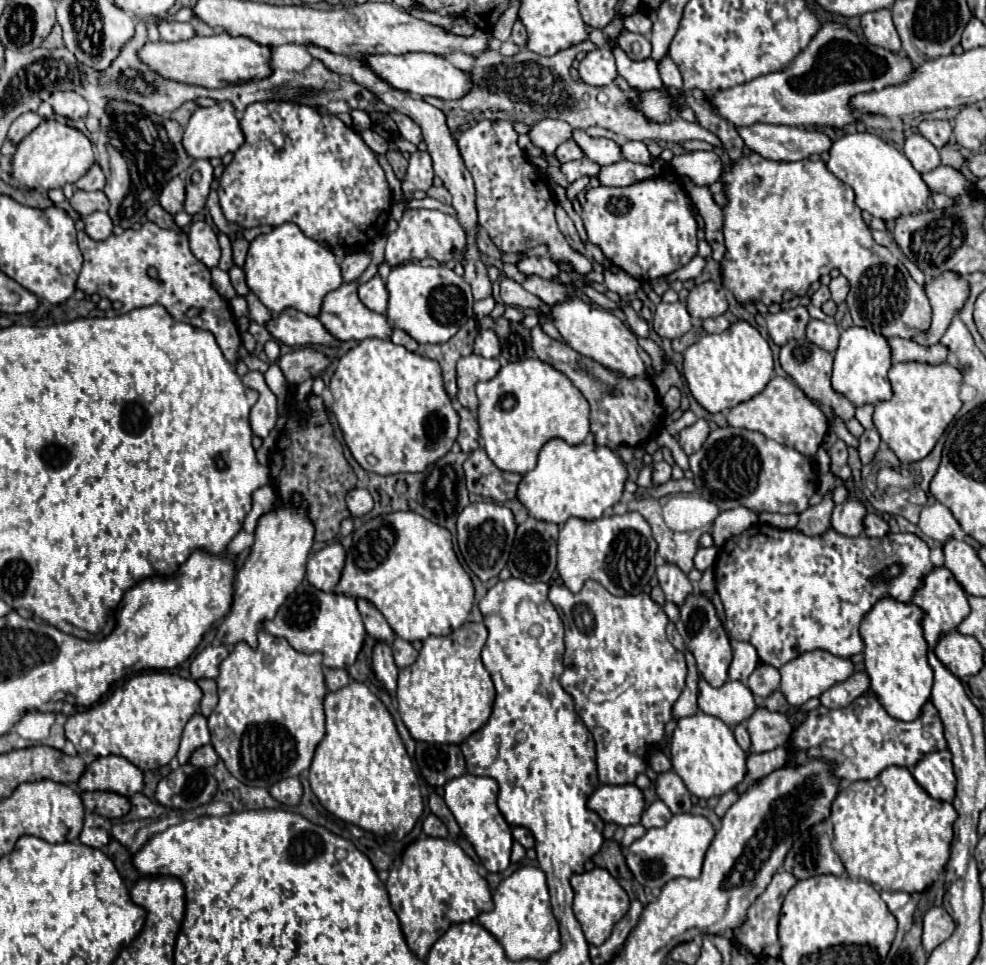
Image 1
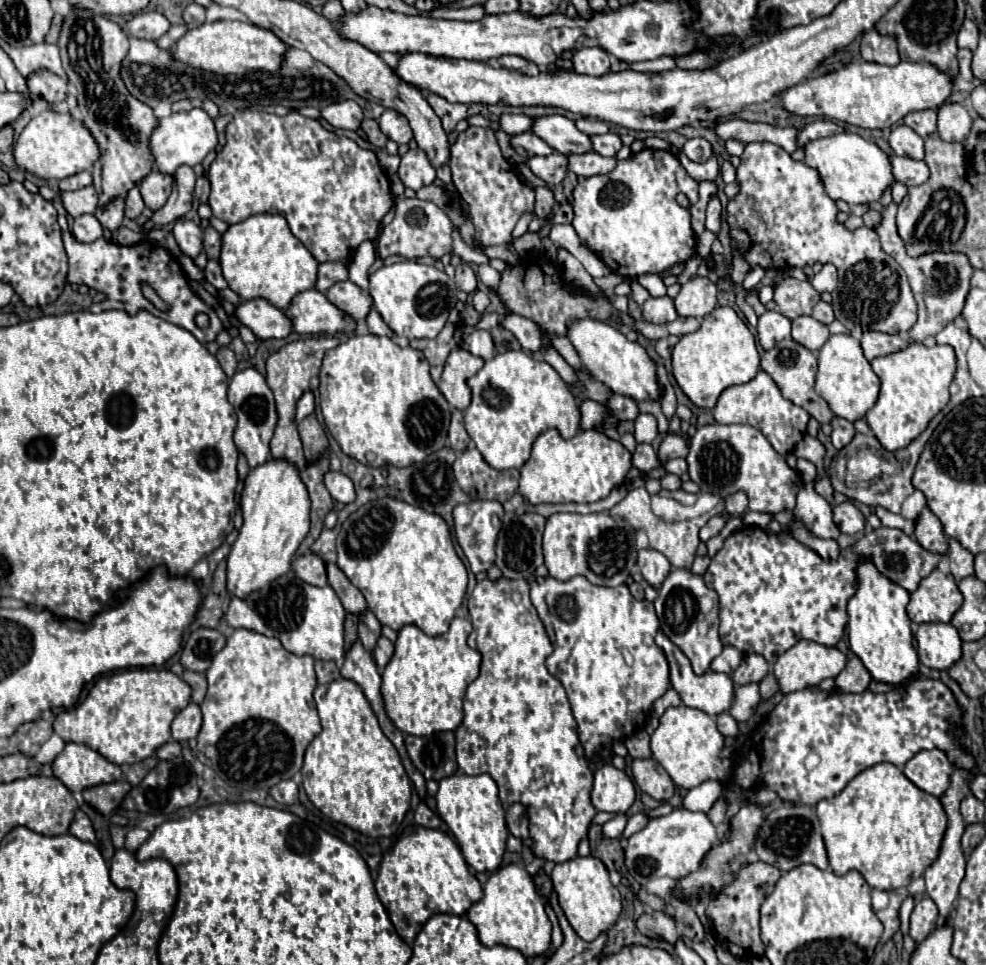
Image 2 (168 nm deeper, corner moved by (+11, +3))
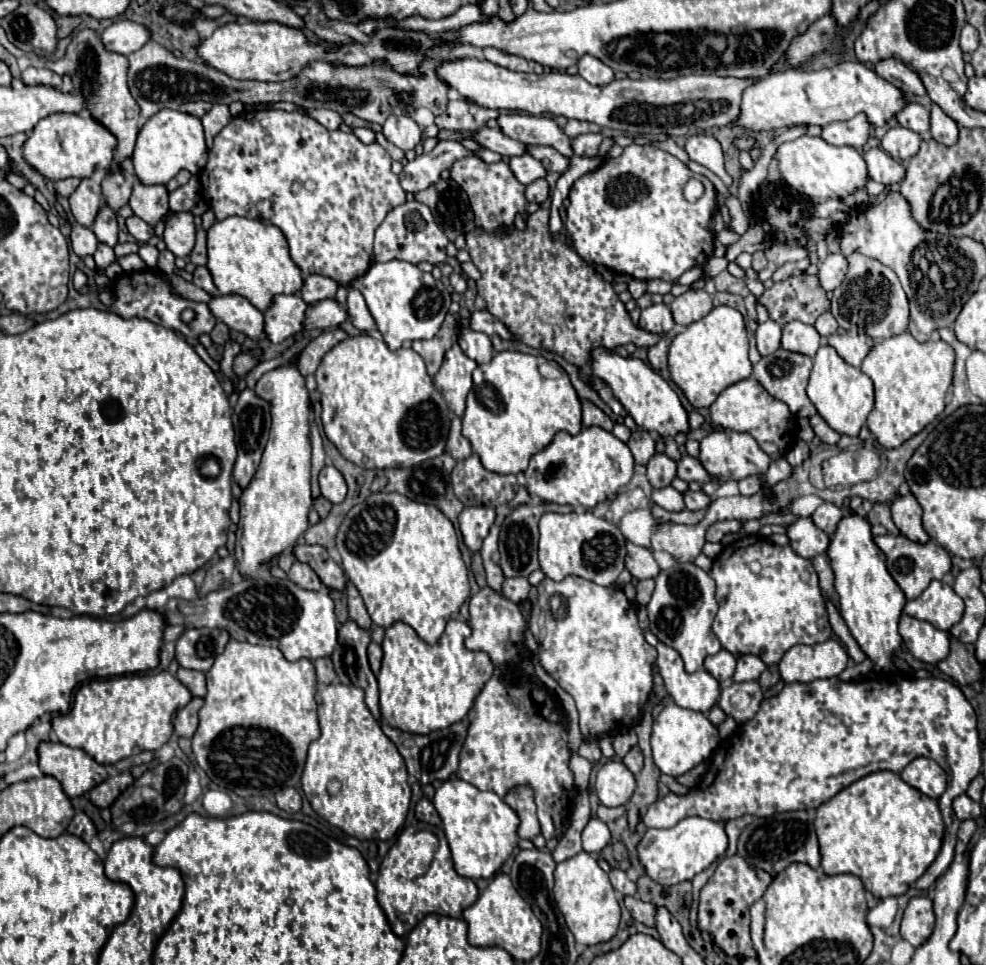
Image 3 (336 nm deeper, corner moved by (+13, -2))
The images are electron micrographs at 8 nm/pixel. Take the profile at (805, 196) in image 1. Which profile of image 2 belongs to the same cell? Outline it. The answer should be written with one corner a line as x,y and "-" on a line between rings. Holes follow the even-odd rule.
749,143
741,155
741,165
737,167
737,181
741,185
735,199
727,205
727,221
731,239
739,245
739,253
747,259
751,267
759,265
763,269
791,269
805,267
817,261
833,263
839,271
839,287
833,295
833,311
835,317
853,333
855,319
863,327
863,331
883,331
883,333
901,333
909,331
917,321
917,303
909,289
905,271
889,257
881,245
879,237
873,229
861,227
855,231
847,231
841,223
837,223
837,205
831,197
825,195
823,183
815,169
803,165
801,161
793,161
785,149
773,143

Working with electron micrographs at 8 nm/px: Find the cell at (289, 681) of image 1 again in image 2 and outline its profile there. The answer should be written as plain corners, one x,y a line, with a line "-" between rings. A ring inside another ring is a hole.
235,629
233,635
227,639
227,645
217,653
217,657
213,659
213,665
207,669
207,683
209,683
209,691
205,701
201,703
201,713
203,713
203,727
197,735
197,749
211,761
213,771
231,787
235,789
271,789
273,785
277,785
277,781
281,779
291,779
295,773
301,771
303,765
303,753
307,749
307,745
311,743
311,739
321,731
319,725
319,717
317,717
317,709
315,709
315,701
313,701
313,689
317,685
315,681
315,671
313,671
313,657
311,655
293,655
287,649
283,649
281,641
277,639
269,639
265,635
247,631
247,629

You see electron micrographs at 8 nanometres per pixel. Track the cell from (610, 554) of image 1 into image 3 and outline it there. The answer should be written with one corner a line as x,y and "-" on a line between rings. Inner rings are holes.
547,512
539,520
539,530
539,564
545,576
555,582
561,582
565,576
573,574
591,580
599,586
613,586
619,574
625,570
627,540
623,538
621,530
605,518
597,518
591,512

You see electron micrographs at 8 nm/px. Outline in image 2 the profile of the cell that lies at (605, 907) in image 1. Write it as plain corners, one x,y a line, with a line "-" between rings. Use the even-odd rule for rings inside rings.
577,855
575,859
557,863
551,871
551,881
567,921
583,941
597,939
601,933
617,923
621,915
621,895
619,889
611,883
605,865
597,857

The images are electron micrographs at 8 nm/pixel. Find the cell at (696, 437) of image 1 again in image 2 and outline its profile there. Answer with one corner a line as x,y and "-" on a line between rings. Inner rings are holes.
667,435
657,451
657,457
661,461
661,465
665,465
665,461
675,459
675,457
685,457
685,453
689,453
687,443
681,435

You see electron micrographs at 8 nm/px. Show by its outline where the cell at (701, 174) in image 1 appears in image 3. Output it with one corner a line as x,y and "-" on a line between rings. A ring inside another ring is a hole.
695,134
687,138
685,144
685,152
689,154
689,160
699,162
701,166
709,168
713,174
717,174
727,186
731,184
731,176
725,172
723,166
723,152
721,152
721,144
713,138
713,136
705,136
705,134

